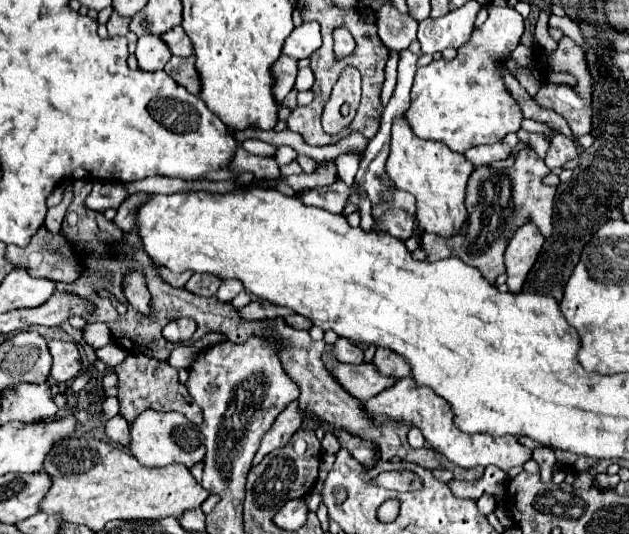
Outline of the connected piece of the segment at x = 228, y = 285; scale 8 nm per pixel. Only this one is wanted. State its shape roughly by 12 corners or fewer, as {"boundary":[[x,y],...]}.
{"boundary":[[224,280],[218,300],[230,302],[244,290],[240,280]]}

